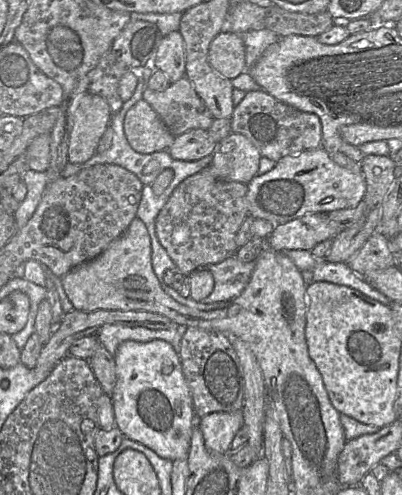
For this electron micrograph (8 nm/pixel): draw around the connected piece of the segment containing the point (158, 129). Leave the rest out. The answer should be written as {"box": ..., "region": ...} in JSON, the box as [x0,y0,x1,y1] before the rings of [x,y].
{"box":[124,98,175,154],"region":[[[143,98],[126,113],[124,133],[130,146],[141,154],[168,150],[175,139],[158,113]]]}

